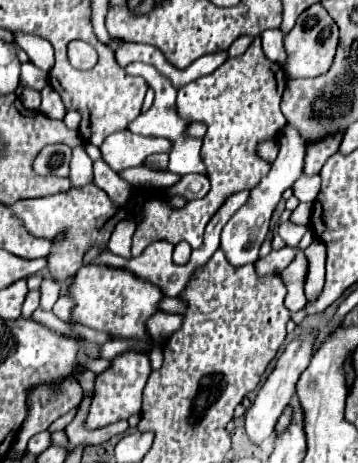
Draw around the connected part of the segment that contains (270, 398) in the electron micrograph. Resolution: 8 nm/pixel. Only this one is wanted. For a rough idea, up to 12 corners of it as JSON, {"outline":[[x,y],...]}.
{"outline":[[316,329],[290,341],[246,411],[254,445],[274,425],[314,353]]}

